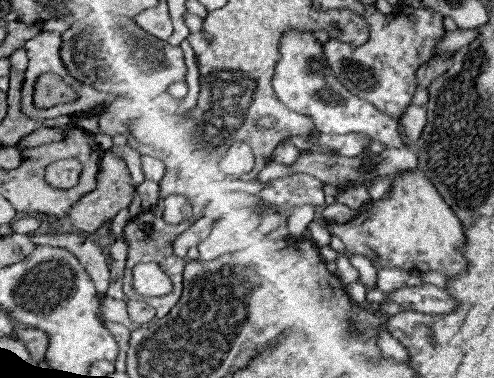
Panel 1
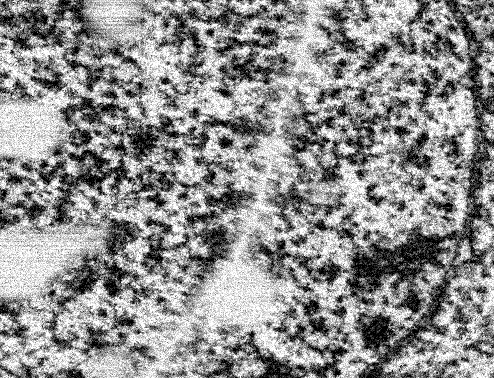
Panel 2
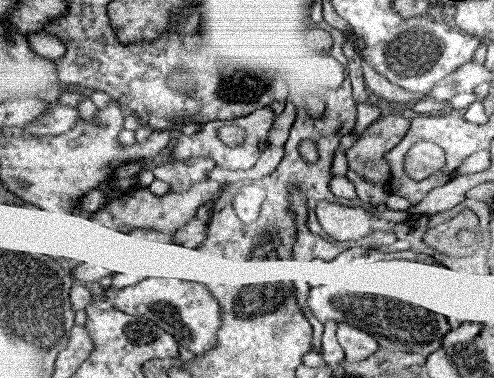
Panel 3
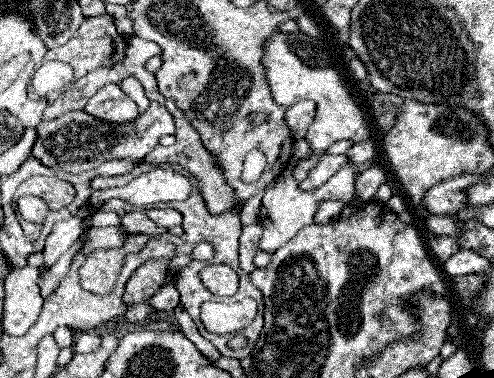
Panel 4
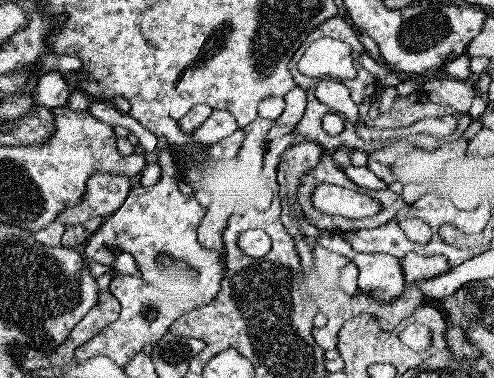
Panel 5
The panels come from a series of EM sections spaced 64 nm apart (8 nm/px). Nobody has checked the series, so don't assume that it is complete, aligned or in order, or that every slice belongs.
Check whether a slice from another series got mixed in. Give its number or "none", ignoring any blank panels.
2

